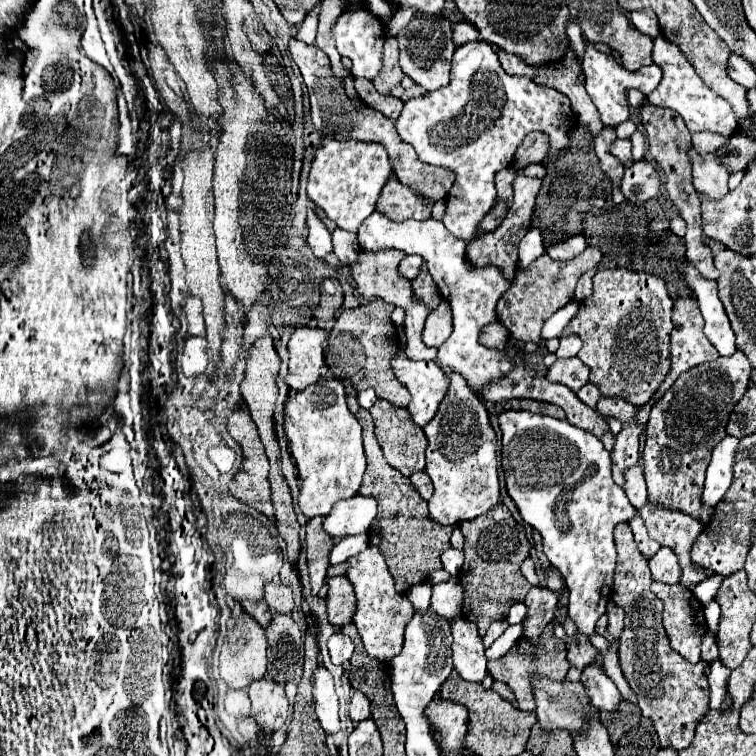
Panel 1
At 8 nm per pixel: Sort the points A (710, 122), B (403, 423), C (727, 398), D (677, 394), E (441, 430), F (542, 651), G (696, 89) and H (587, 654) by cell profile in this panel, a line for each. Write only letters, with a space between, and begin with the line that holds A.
A G
B
C D
E
F
H

